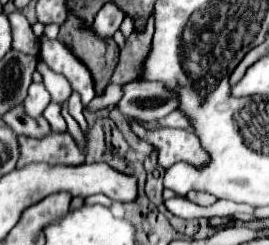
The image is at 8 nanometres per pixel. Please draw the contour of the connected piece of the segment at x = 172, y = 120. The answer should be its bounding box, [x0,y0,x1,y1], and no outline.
[157,111,191,129]

